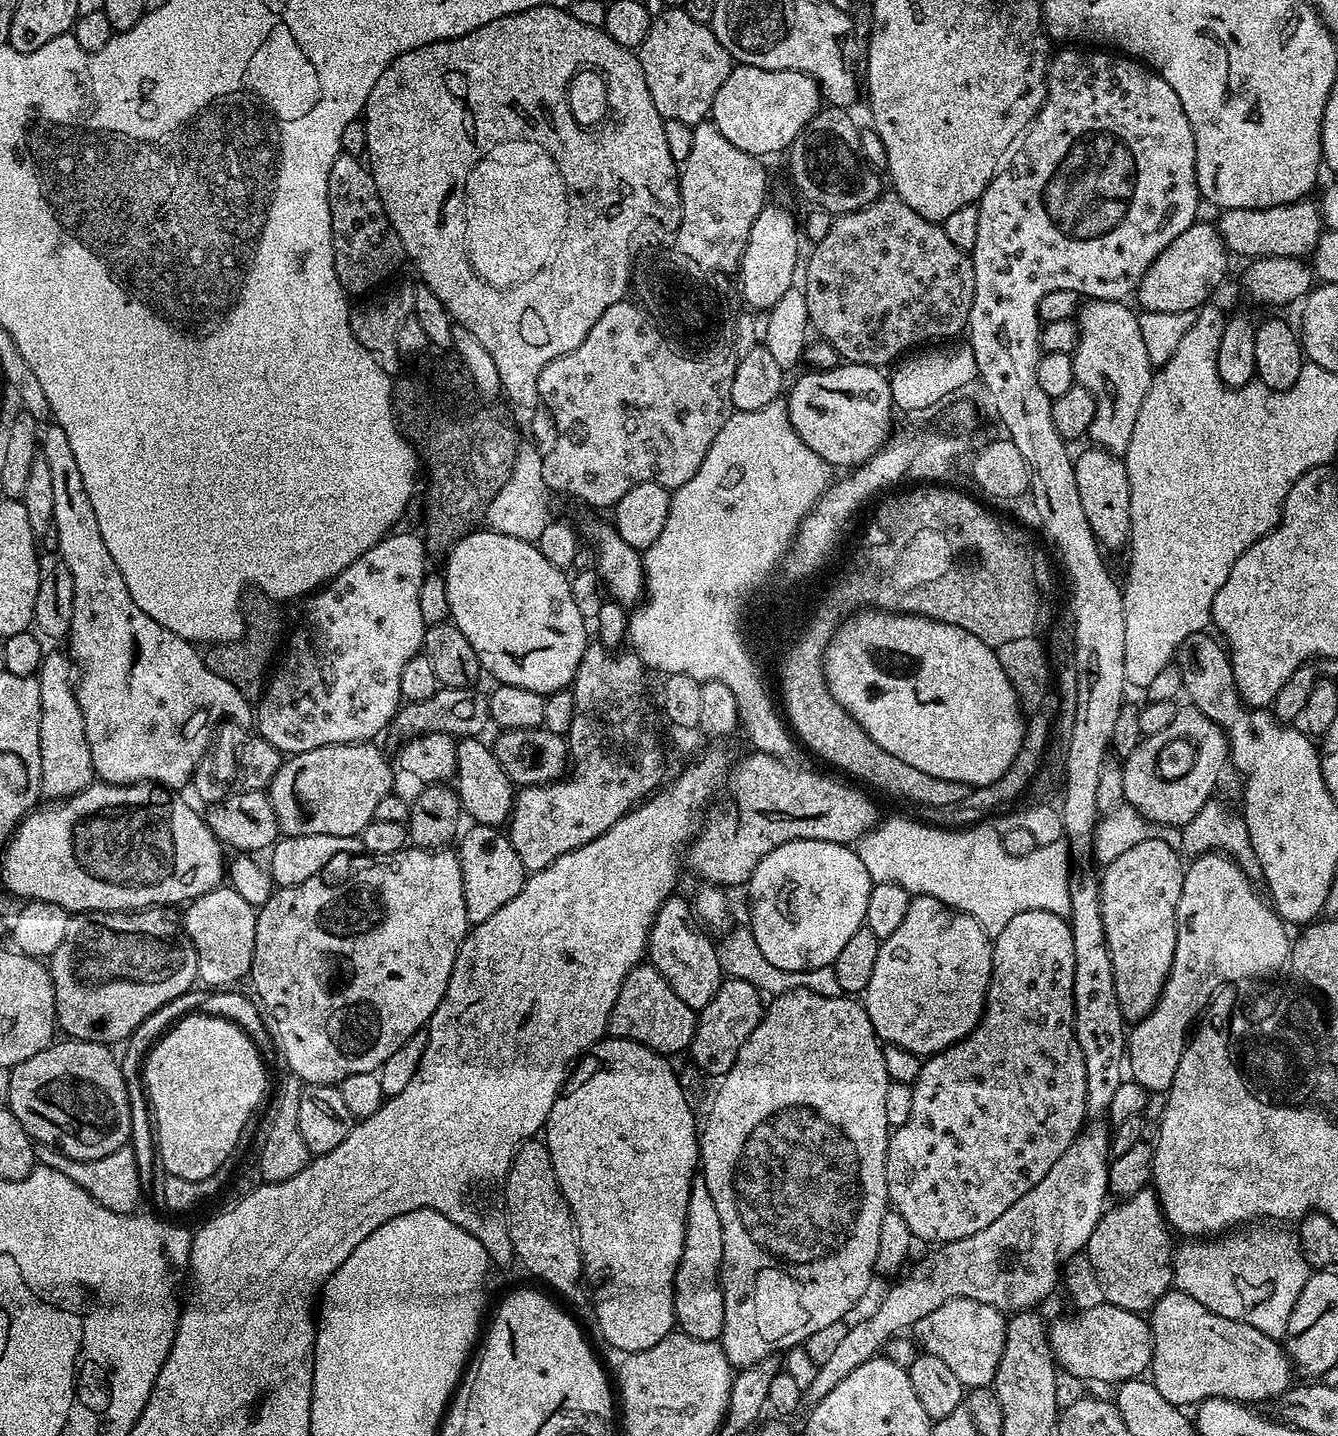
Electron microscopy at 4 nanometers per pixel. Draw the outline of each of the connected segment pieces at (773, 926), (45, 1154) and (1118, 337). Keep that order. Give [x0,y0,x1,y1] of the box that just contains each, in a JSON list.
[[746,840,872,972],[36,1144,142,1214],[1070,300,1154,457]]

